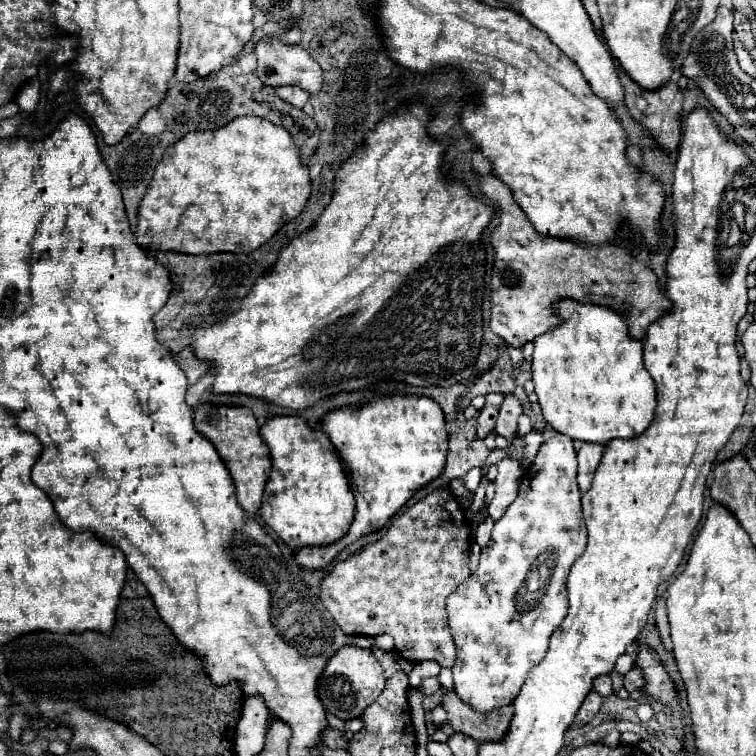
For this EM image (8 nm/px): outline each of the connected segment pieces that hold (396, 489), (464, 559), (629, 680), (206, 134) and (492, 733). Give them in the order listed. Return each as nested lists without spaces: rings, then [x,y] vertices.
[[[400,393],[374,395],[362,407],[338,407],[328,411],[322,419],[322,431],[330,437],[344,467],[350,471],[354,483],[354,497],[356,497],[356,515],[350,525],[350,531],[340,541],[318,547],[302,547],[294,553],[296,563],[308,569],[318,569],[328,565],[348,543],[360,539],[366,533],[382,529],[404,507],[404,503],[412,497],[414,491],[428,485],[432,479],[436,479],[442,473],[448,453],[448,433],[444,429],[444,413],[440,405],[430,397],[400,395]]]
[[[448,485],[438,487],[428,493],[422,501],[408,507],[398,515],[386,535],[350,555],[346,561],[334,565],[334,569],[320,581],[320,601],[330,611],[338,627],[346,635],[368,635],[378,637],[388,633],[396,641],[396,651],[408,661],[432,659],[442,667],[452,667],[456,657],[456,645],[452,633],[448,633],[448,595],[470,577],[468,557],[470,557],[472,527],[464,515],[458,497]]]
[[[632,667],[626,675],[624,675],[624,685],[630,685],[628,689],[640,689],[644,685],[644,677],[640,675],[640,671],[636,667]]]
[[[244,115],[216,131],[192,131],[166,147],[138,205],[136,243],[152,251],[162,249],[190,255],[214,251],[248,253],[266,243],[282,225],[298,217],[308,195],[310,177],[290,133],[268,119]]]
[[[454,691],[444,693],[440,703],[448,713],[448,723],[454,727],[454,731],[460,731],[474,741],[494,741],[500,739],[510,723],[512,707],[500,707],[492,709],[490,713],[480,713],[472,707],[468,707]]]

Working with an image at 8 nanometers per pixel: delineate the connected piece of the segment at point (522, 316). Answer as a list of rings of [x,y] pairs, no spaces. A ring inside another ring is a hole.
[[[478,175],[478,187],[480,191],[496,205],[502,207],[502,217],[496,229],[490,235],[490,245],[494,249],[494,267],[492,271],[500,277],[492,277],[492,293],[490,293],[490,329],[494,335],[504,339],[512,347],[522,347],[526,341],[532,341],[534,337],[546,333],[548,329],[558,325],[558,319],[554,317],[550,303],[562,297],[576,299],[576,301],[592,301],[596,305],[606,305],[612,309],[624,309],[628,313],[628,327],[630,335],[636,339],[642,339],[648,325],[662,317],[664,311],[668,311],[670,303],[662,295],[656,275],[652,269],[648,269],[646,263],[640,259],[634,259],[628,255],[624,245],[606,241],[602,245],[582,245],[572,239],[556,239],[548,235],[536,233],[534,225],[528,221],[526,213],[518,207],[518,203],[512,199],[508,187],[500,185],[500,181],[494,175]]]

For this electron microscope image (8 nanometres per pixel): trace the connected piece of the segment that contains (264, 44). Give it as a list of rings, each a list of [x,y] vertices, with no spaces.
[[[264,39],[256,45],[258,79],[264,85],[296,85],[308,93],[318,93],[322,69],[302,47],[284,45],[278,39]]]

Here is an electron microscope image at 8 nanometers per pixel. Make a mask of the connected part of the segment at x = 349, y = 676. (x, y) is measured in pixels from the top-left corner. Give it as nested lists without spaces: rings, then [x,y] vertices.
[[[344,645],[338,649],[326,663],[324,671],[318,677],[318,687],[316,693],[324,705],[326,711],[340,719],[354,719],[360,717],[362,711],[376,701],[376,697],[382,693],[386,683],[382,665],[374,657],[370,649],[362,649],[356,645]]]

